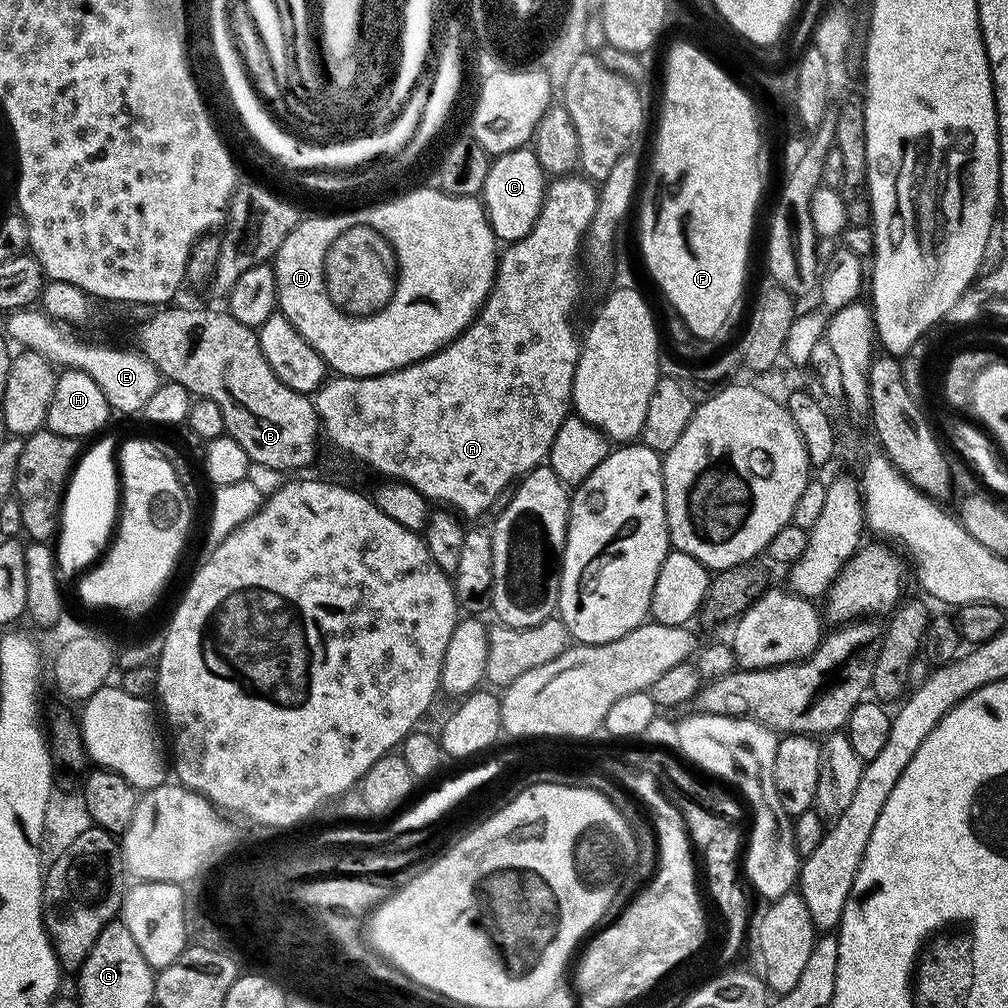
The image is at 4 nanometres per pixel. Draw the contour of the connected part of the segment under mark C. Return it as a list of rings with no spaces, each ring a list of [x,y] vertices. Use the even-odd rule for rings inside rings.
[[[531,147],[515,148],[489,163],[482,203],[497,241],[521,240],[526,238],[526,234],[530,234],[542,210],[545,187],[546,173]]]

